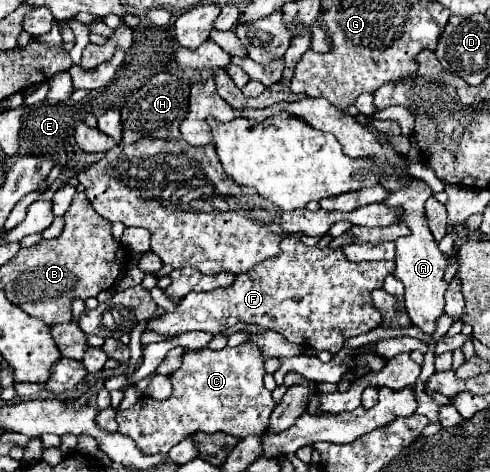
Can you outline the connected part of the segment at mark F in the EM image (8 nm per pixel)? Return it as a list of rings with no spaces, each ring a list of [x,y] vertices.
[[[286,235],[280,241],[278,255],[236,275],[232,285],[208,293],[188,293],[174,313],[152,319],[148,329],[162,335],[180,335],[184,331],[208,331],[216,335],[236,323],[250,323],[276,331],[290,343],[336,355],[348,339],[380,327],[382,315],[372,305],[370,295],[374,289],[382,289],[384,279],[394,273],[396,263],[354,263],[346,259],[340,247],[320,249],[302,245],[302,235]]]

